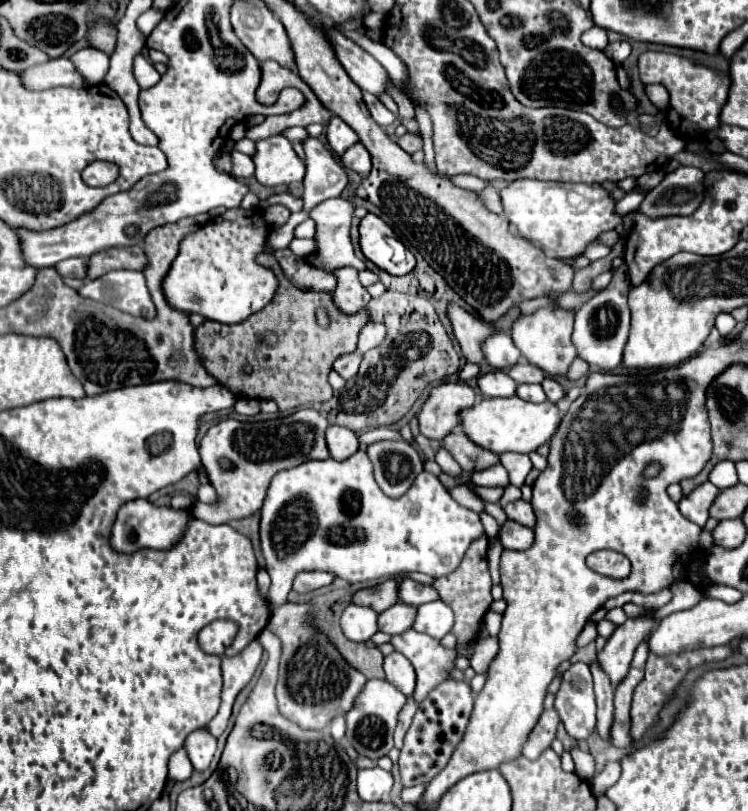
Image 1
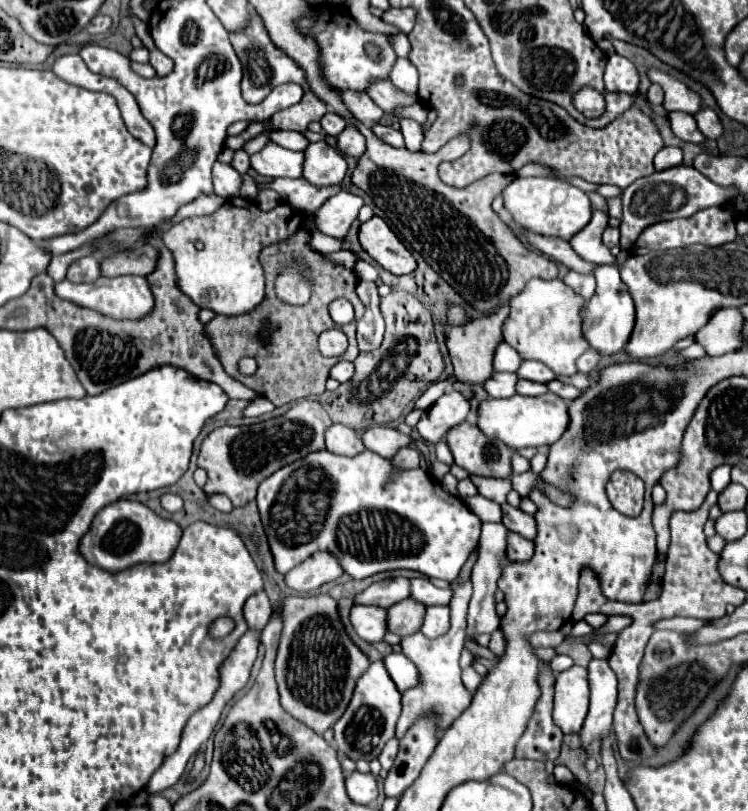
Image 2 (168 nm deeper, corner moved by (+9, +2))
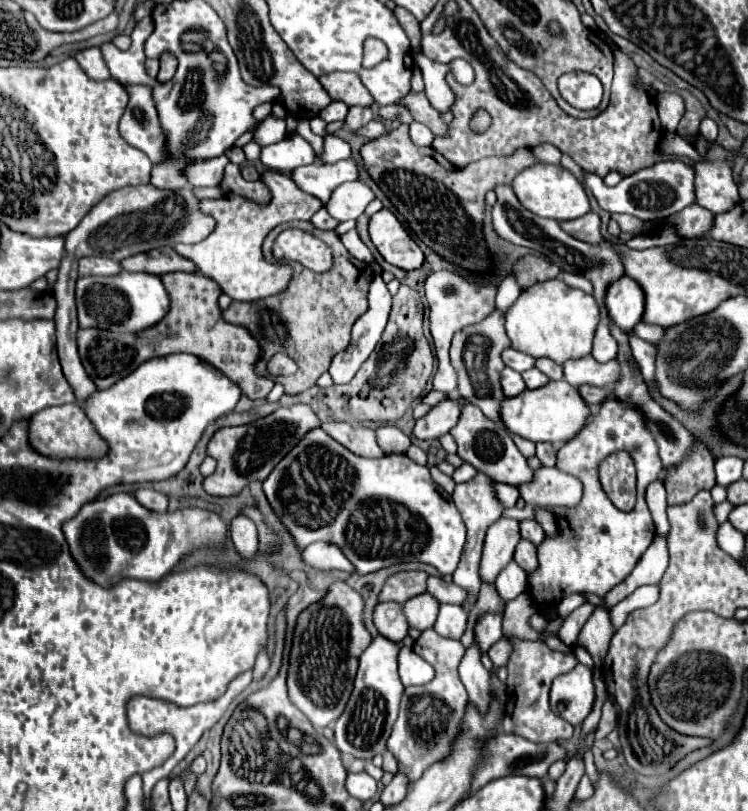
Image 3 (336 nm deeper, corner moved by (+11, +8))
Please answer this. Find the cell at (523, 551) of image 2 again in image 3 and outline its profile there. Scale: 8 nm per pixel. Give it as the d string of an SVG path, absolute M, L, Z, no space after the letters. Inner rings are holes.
M521 540L515 548L515 556L513 560L525 570L525 572L535 572L537 570L537 548L527 542L527 540Z

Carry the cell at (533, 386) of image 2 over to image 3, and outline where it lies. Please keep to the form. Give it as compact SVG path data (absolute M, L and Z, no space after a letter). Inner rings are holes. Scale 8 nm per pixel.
M531 368L531 370L523 372L521 376L523 376L527 388L541 388L541 386L545 386L549 382L549 378L543 372L539 372L537 368Z

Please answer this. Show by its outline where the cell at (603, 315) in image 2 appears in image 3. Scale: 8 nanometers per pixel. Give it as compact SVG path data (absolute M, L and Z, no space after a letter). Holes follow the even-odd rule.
M629 276L613 282L607 290L605 304L609 316L623 332L631 332L633 326L643 318L645 310L645 294L643 288Z

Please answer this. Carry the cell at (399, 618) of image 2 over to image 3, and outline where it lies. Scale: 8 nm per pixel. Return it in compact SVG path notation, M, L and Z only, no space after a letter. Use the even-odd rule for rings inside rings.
M427 592L419 594L403 604L409 626L417 628L417 630L427 630L435 624L435 618L439 614L439 606L441 604Z

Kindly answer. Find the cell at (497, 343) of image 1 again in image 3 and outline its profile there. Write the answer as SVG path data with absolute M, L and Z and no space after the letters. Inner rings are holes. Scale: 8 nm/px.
M507 348L507 350L503 352L503 362L505 362L509 368L517 370L517 372L525 372L525 370L529 370L529 368L535 366L535 358L533 358L533 356L523 354L523 352L517 352L517 350L513 350L513 348Z

